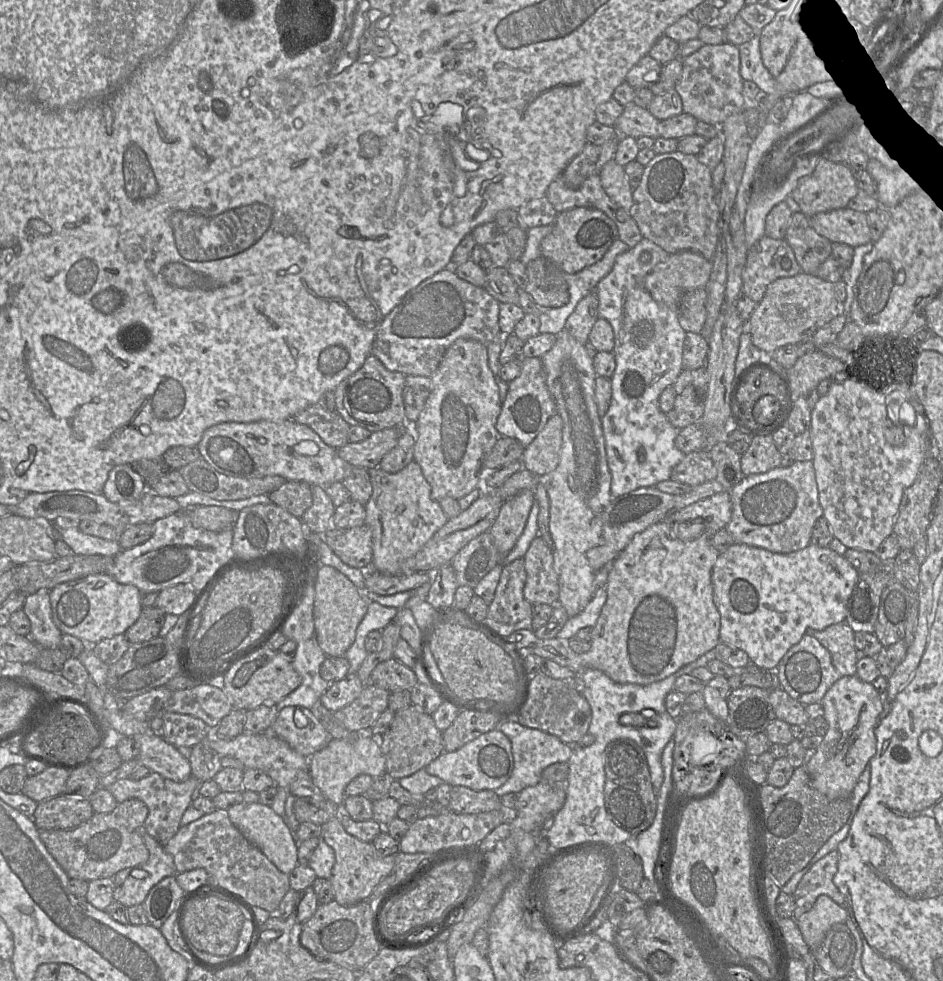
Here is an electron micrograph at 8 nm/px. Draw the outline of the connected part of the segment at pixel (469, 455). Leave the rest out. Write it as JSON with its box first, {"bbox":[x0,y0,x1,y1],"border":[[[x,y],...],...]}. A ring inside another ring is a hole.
{"bbox":[413,339,502,501],"border":[[[457,339],[445,352],[439,367],[435,373],[431,376],[432,391],[429,395],[425,406],[415,424],[413,425],[413,431],[416,435],[416,442],[414,447],[414,460],[420,465],[423,475],[431,486],[431,497],[436,501],[440,501],[444,497],[452,497],[456,500],[466,496],[472,490],[481,487],[482,482],[487,474],[484,469],[484,462],[492,448],[494,447],[500,434],[496,430],[496,421],[501,412],[502,402],[500,400],[499,389],[495,381],[495,376],[489,368],[487,348],[479,341],[472,339]]]}

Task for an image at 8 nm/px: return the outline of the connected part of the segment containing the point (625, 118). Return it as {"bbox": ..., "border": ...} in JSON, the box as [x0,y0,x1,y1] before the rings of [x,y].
{"bbox":[614,103,660,139],"border":[[[632,103],[624,107],[614,127],[617,135],[622,137],[631,136],[637,139],[648,136],[656,139],[660,137],[659,124],[660,120],[654,117],[647,108]]]}

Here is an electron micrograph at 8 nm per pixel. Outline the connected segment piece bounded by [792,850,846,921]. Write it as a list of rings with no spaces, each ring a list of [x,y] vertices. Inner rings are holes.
[[[833,850],[818,860],[802,877],[795,892],[795,910],[792,918],[798,920],[809,911],[820,895],[830,897],[838,905],[846,908],[846,898],[833,882],[838,870],[839,854]]]

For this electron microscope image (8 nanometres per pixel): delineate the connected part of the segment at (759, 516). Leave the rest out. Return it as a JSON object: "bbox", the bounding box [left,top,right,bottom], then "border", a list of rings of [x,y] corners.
{"bbox":[726,461,823,553],"border":[[[794,461],[765,473],[744,475],[730,491],[732,515],[726,525],[736,543],[773,553],[792,553],[811,543],[815,522],[823,515],[813,461]]]}

